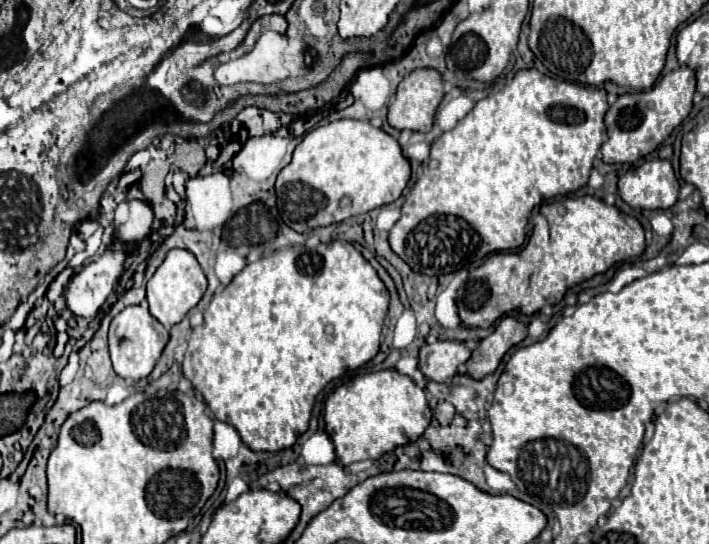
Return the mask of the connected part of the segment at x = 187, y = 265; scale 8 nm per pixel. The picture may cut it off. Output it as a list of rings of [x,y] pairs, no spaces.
[[[186,249],[168,251],[164,263],[156,269],[152,279],[148,281],[148,303],[150,313],[164,325],[172,327],[184,319],[184,315],[202,299],[206,291],[206,275],[196,261],[196,257]]]

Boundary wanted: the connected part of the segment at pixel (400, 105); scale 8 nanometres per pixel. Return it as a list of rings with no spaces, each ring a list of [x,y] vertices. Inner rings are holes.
[[[414,69],[406,75],[396,91],[394,101],[388,105],[388,123],[396,129],[412,131],[430,131],[434,125],[434,113],[444,97],[444,81],[436,69]]]

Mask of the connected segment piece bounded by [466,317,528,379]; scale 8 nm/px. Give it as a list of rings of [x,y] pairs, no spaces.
[[[502,317],[494,333],[490,333],[486,339],[480,341],[480,345],[472,351],[472,357],[468,359],[466,367],[468,373],[474,379],[482,379],[496,371],[498,363],[506,355],[506,351],[514,345],[518,345],[528,333],[526,323],[520,323],[514,317]]]

